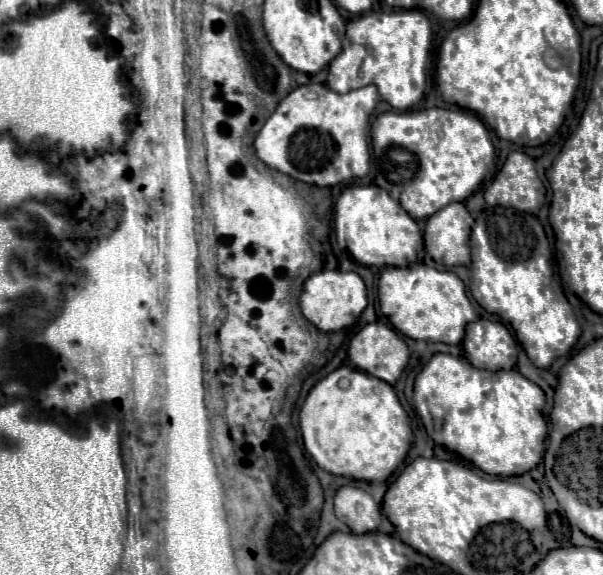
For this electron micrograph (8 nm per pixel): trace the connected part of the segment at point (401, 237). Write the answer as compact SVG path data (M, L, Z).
M378 185L366 187L347 187L342 191L335 204L335 233L338 245L342 250L352 253L352 257L366 267L408 267L418 259L418 245L422 243L422 233L416 221L398 207L396 199L390 199L386 191Z

